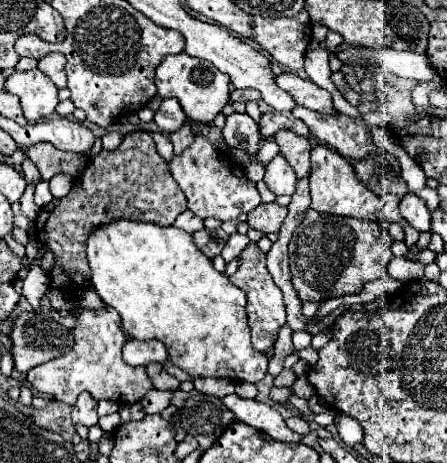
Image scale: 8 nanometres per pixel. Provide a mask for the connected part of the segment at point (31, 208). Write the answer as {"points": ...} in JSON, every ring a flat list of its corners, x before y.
{"points":[[35,183,28,184,24,192,24,197,22,197,22,199,20,200,20,203,21,203,20,207,21,207,22,213,26,217,28,217,28,219,30,219,31,221,35,221,35,219,37,218,38,214,41,211,41,208,38,207,33,200,35,186,36,186]]}

